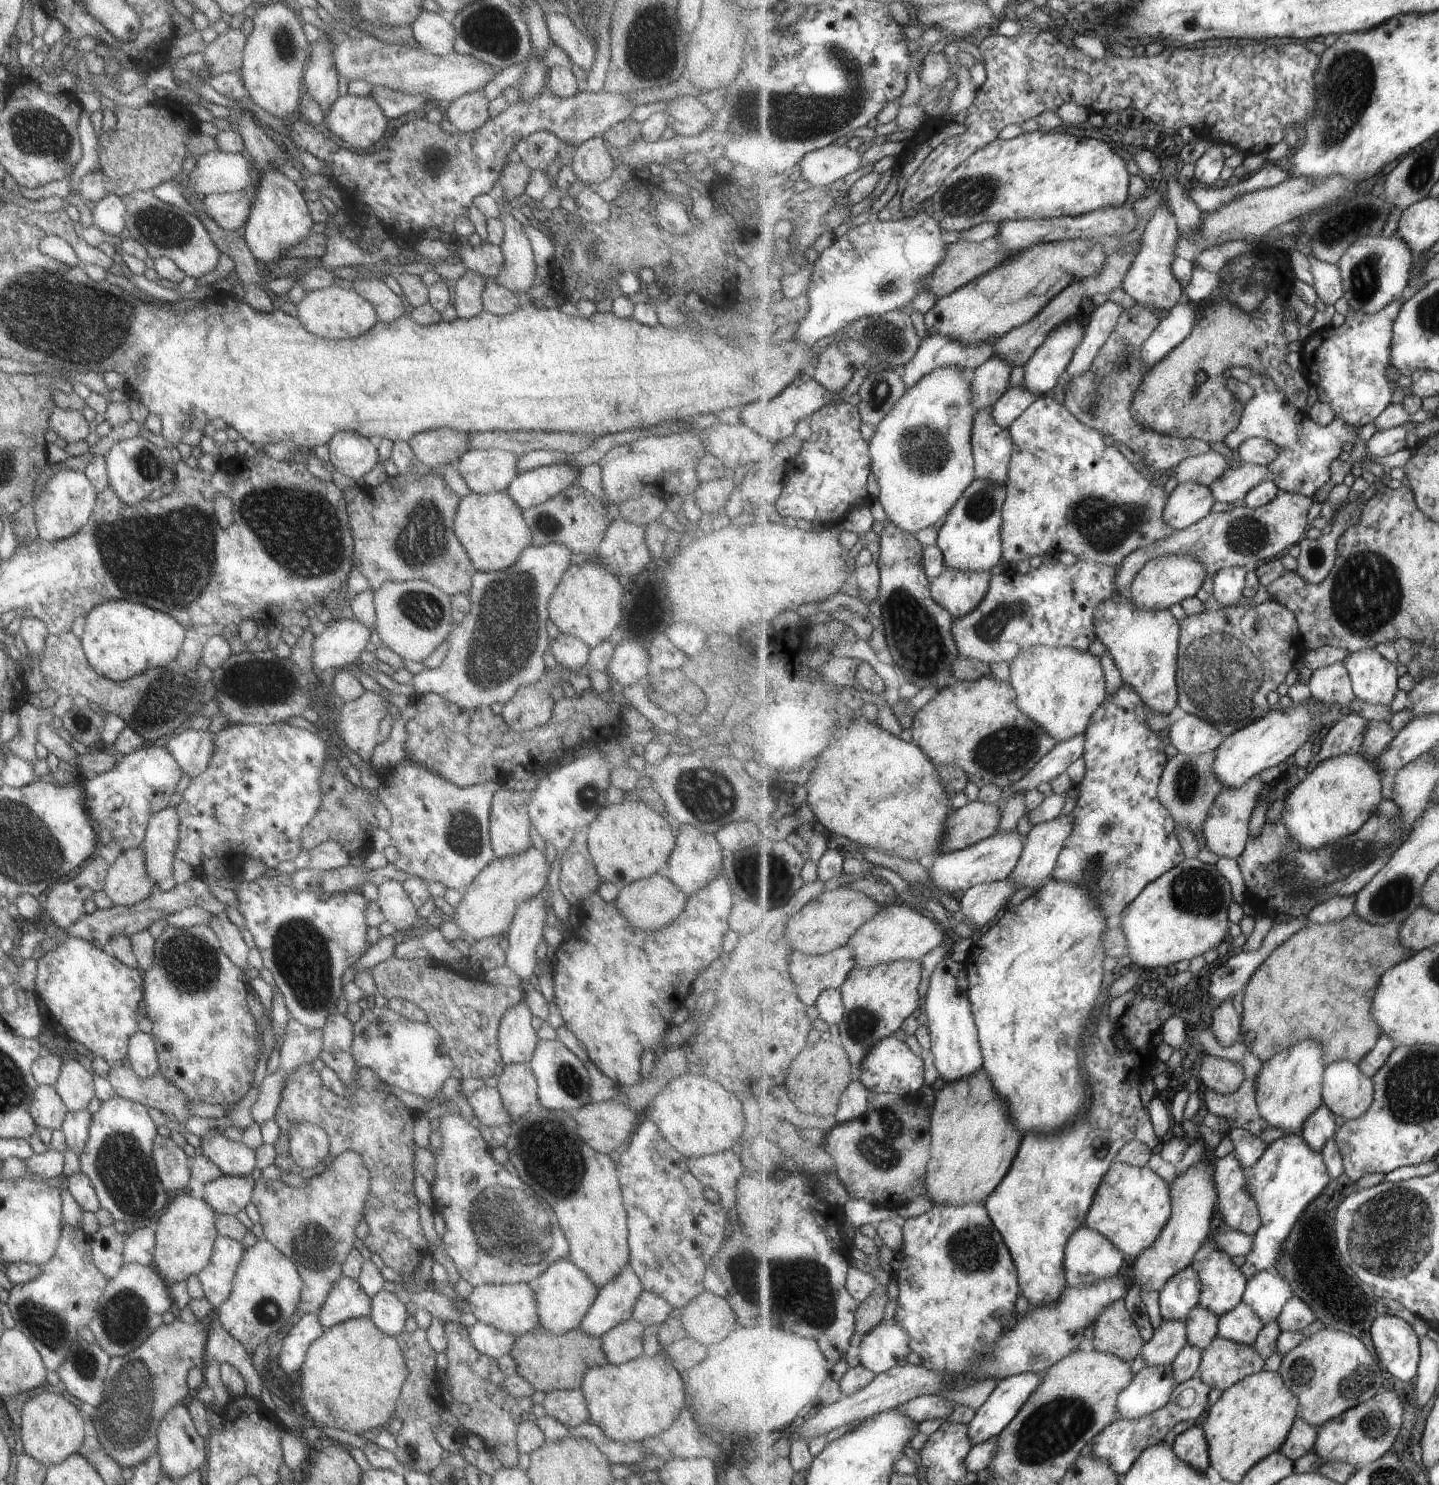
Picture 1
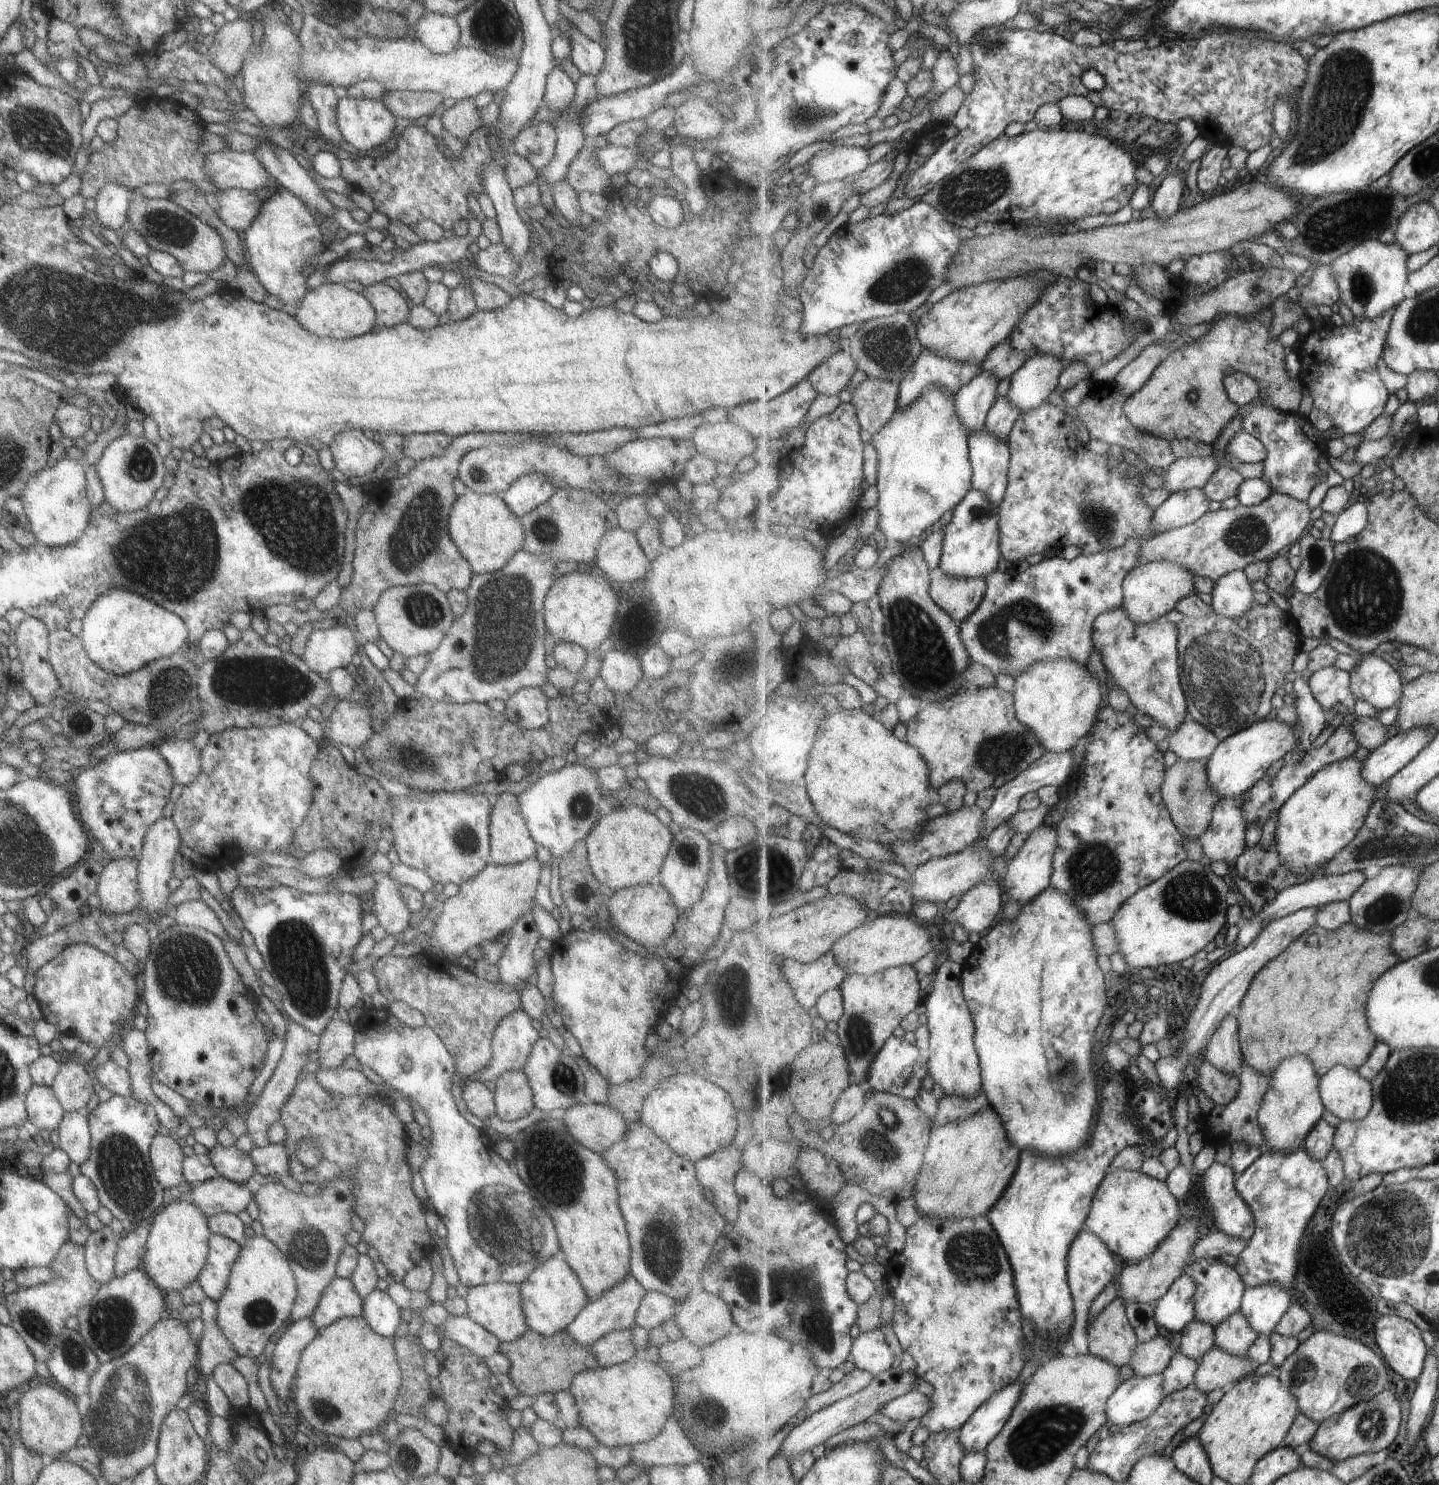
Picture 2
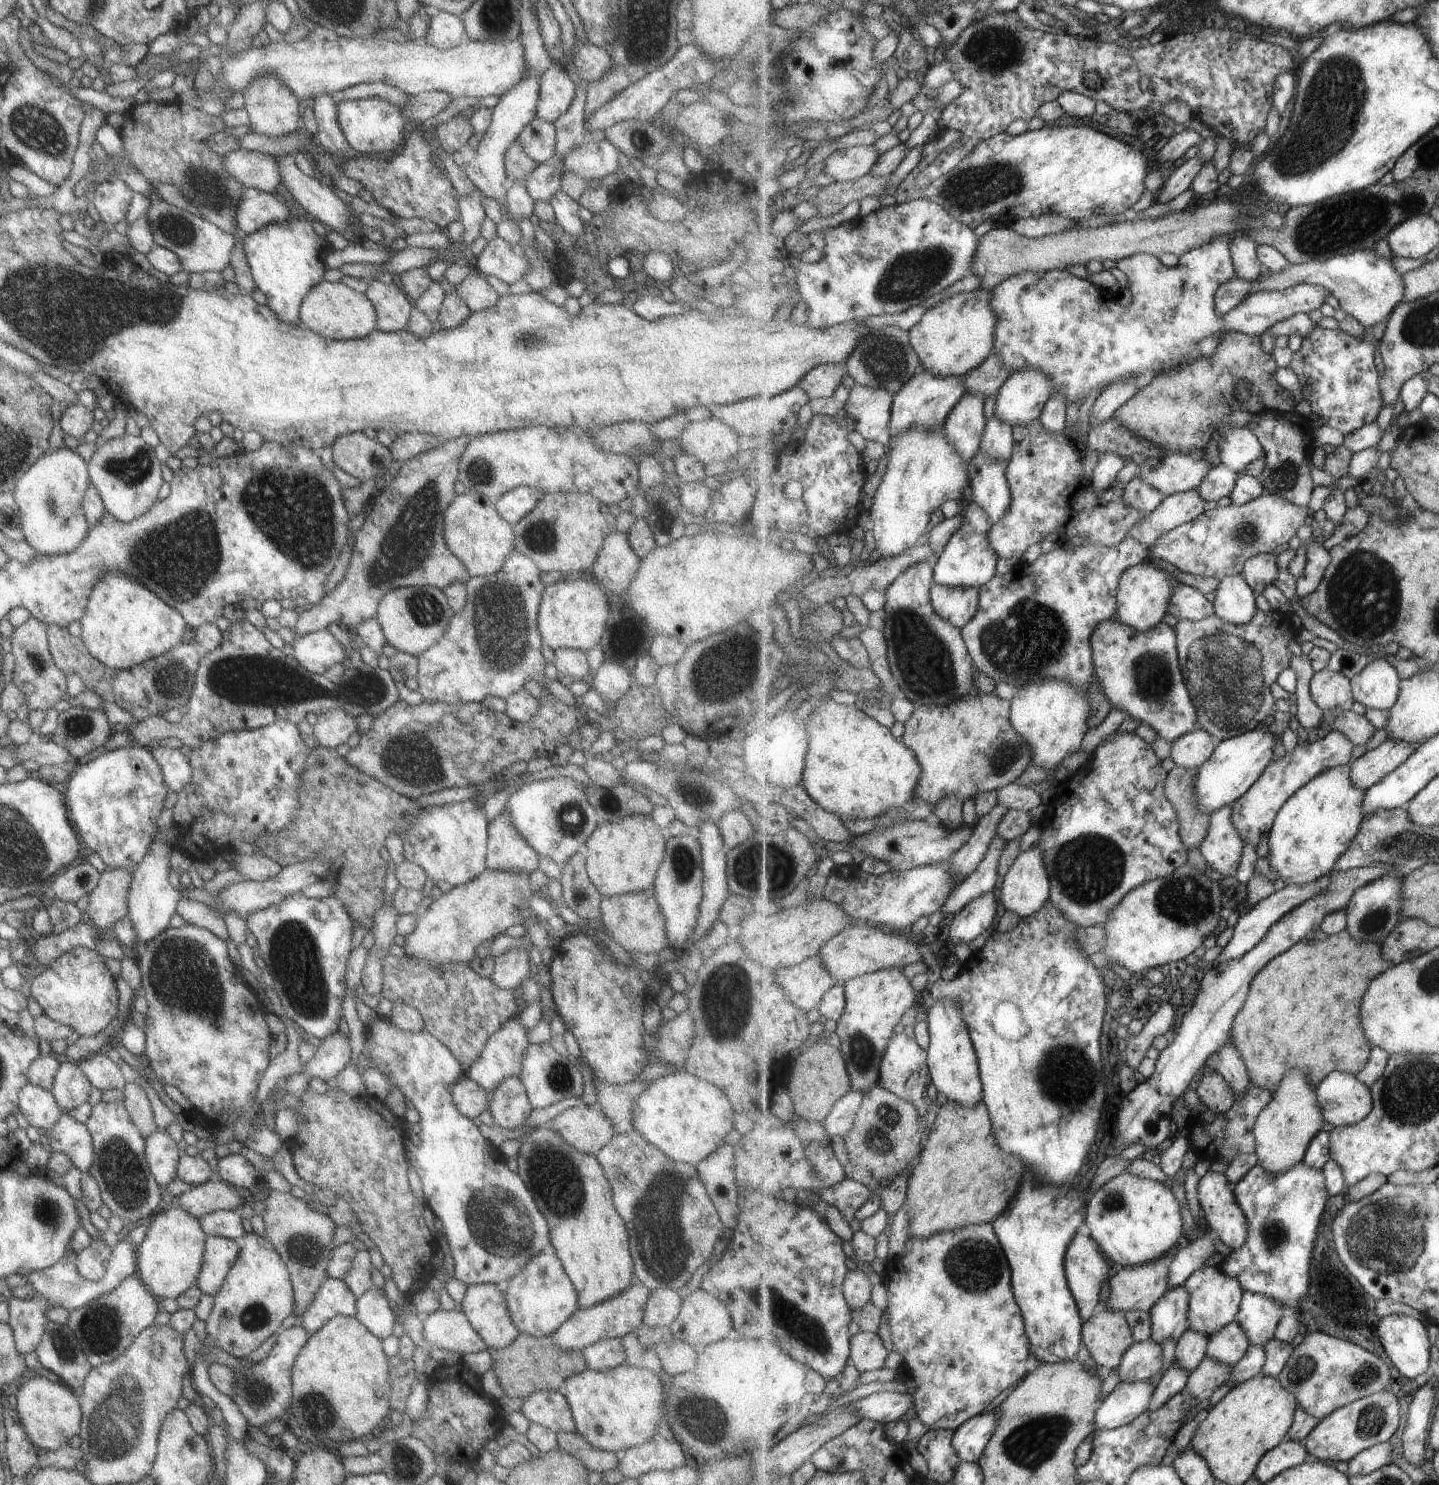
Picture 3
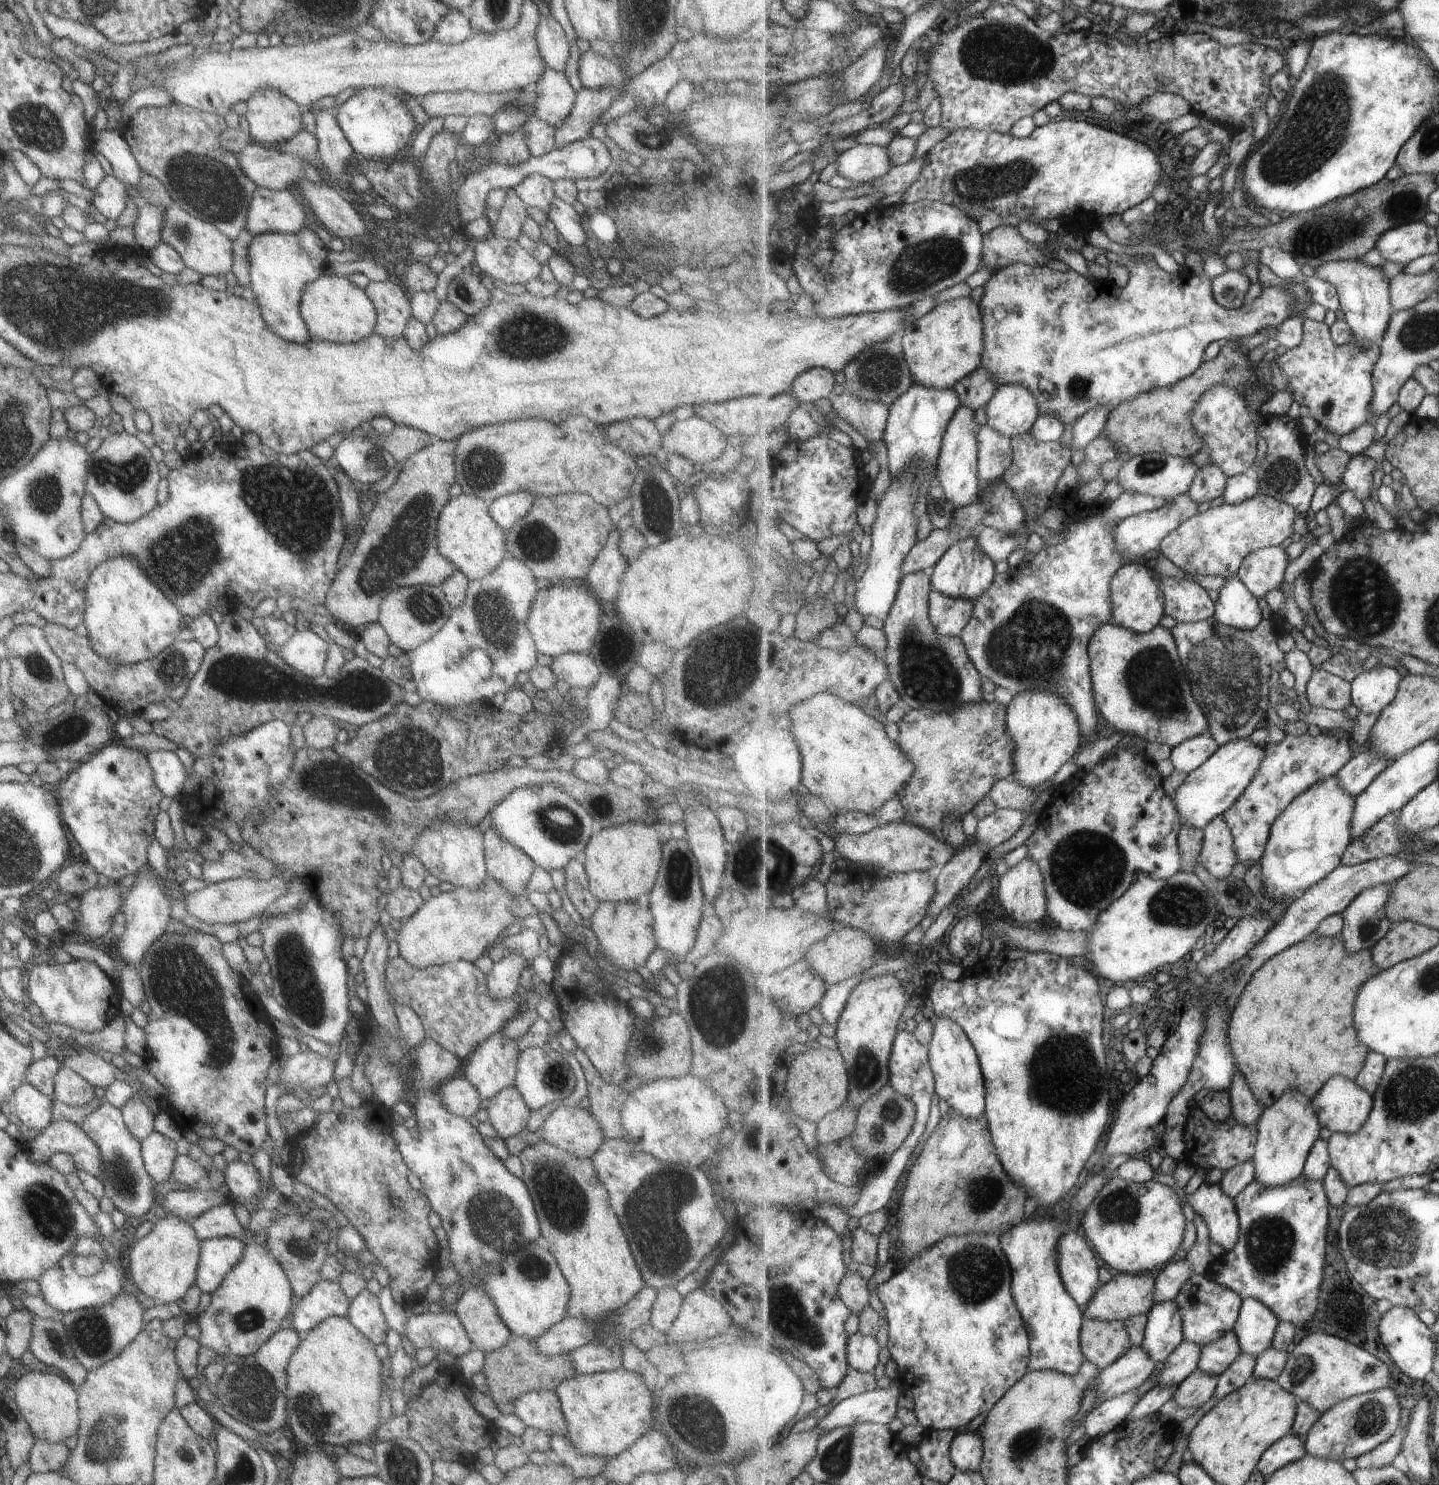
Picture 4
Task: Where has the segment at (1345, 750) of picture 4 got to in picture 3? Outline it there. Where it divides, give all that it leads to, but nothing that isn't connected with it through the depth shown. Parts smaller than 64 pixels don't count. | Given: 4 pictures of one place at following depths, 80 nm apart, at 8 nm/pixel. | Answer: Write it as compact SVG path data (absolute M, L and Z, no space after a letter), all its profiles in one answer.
M1333 729L1320 734L1313 743L1307 741L1304 746L1296 745L1292 752L1272 762L1264 775L1233 804L1233 820L1246 844L1256 847L1259 840L1272 831L1278 811L1300 788L1316 779L1322 772L1349 764L1353 760L1353 748L1354 742L1342 730Z

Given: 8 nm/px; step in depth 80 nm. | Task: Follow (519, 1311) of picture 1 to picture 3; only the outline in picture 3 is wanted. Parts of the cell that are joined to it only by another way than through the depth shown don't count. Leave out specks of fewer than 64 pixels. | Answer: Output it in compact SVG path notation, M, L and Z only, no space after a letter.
M469 1285L458 1306L461 1306L458 1310L488 1348L507 1346L520 1333L510 1319L500 1285Z

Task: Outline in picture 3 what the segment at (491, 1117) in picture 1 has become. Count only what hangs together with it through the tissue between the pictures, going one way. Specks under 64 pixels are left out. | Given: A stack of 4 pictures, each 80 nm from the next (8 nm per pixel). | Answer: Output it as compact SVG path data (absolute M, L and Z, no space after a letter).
M464 1076L458 1078L450 1086L450 1097L454 1107L467 1118L472 1119L487 1110L487 1092L485 1092L476 1082Z

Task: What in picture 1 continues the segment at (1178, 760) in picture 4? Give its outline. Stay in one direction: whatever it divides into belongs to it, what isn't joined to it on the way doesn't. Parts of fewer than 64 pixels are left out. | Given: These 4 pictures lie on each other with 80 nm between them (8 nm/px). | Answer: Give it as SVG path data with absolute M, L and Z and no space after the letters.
M1181 713L1169 729L1170 744L1185 756L1199 756L1211 750L1216 751L1227 738L1211 722L1193 714Z

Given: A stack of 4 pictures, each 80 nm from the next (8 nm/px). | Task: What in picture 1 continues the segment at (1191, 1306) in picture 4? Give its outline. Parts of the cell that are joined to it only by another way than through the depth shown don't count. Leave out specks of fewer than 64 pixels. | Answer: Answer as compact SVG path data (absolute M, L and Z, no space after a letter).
M1210 1236L1207 1238L1205 1244L1202 1245L1200 1252L1195 1256L1195 1260L1191 1268L1197 1272L1202 1288L1200 1293L1200 1305L1209 1308L1213 1314L1218 1317L1235 1310L1239 1304L1244 1300L1246 1289L1248 1288L1247 1276L1241 1267L1233 1262L1232 1256L1227 1252L1223 1252L1217 1248L1215 1240L1217 1236Z

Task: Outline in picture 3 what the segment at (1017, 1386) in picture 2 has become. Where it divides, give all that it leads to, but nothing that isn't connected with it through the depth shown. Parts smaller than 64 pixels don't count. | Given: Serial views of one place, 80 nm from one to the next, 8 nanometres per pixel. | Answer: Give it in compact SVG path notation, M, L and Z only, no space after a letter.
M1000 1408L977 1413L964 1422L953 1437L953 1444L963 1461L977 1461L984 1455L986 1446L994 1437L1000 1421Z

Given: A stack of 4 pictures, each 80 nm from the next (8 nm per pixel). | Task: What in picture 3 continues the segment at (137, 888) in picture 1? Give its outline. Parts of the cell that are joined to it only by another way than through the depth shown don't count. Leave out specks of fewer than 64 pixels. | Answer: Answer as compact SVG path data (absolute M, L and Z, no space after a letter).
M122 868L100 872L95 888L88 894L89 902L84 909L92 925L103 930L126 916L126 894L131 878L132 873Z

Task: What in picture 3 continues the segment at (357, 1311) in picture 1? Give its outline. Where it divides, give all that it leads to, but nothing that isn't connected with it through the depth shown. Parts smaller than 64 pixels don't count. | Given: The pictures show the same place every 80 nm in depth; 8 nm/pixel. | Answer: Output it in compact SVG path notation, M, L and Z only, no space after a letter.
M327 1277L317 1288L304 1311L297 1317L299 1323L311 1335L337 1315L353 1317L356 1297L339 1279Z

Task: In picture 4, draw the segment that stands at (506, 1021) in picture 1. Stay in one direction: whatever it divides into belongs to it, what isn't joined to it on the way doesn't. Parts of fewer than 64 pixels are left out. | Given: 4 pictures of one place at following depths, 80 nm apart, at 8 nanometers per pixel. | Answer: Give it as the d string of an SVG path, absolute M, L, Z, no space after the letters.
M502 1030L479 1043L465 1060L461 1076L473 1086L480 1100L513 1085L518 1057L517 1038L505 1037Z

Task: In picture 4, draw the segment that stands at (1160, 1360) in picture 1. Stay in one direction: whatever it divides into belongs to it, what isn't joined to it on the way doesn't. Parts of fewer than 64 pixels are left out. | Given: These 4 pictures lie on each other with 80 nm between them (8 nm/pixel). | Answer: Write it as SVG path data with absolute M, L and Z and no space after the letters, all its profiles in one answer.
M1143 1345L1134 1346L1117 1362L1100 1370L1095 1381L1096 1393L1101 1392L1105 1401L1139 1388L1155 1372L1155 1361Z

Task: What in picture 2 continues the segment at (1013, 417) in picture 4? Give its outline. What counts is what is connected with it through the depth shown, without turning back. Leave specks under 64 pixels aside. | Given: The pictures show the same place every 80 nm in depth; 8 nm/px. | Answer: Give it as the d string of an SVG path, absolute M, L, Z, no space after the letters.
M1052 353L1027 358L1023 367L1012 376L1008 398L1022 410L1022 414L1040 408L1041 404L1053 400L1064 366Z

